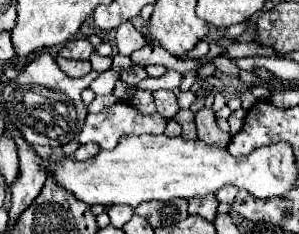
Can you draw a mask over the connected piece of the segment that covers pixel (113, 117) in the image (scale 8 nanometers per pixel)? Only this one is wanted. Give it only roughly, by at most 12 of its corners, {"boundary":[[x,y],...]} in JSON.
{"boundary":[[127,102],[87,114],[79,142],[115,148],[127,134],[163,134],[167,120]]}

